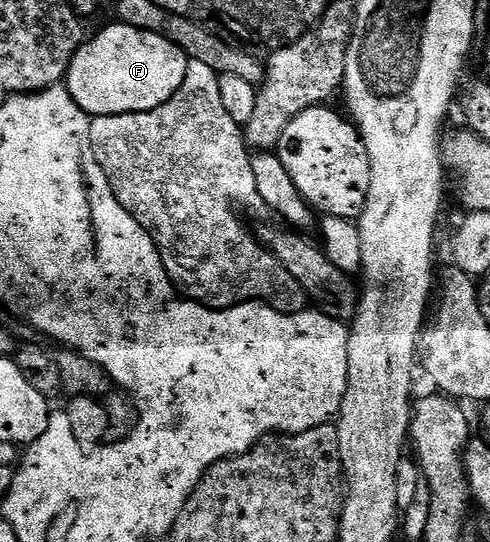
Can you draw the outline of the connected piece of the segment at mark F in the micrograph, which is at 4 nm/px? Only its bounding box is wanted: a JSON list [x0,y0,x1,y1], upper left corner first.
[69,24,191,118]

